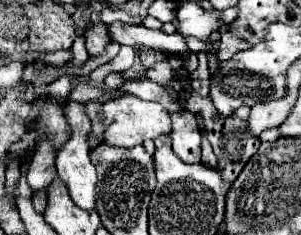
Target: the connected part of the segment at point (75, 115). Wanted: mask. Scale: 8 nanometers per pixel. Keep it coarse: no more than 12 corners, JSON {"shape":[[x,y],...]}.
{"shape":[[66,102],[70,142],[56,154],[60,180],[70,198],[94,210],[96,168],[82,102]]}

